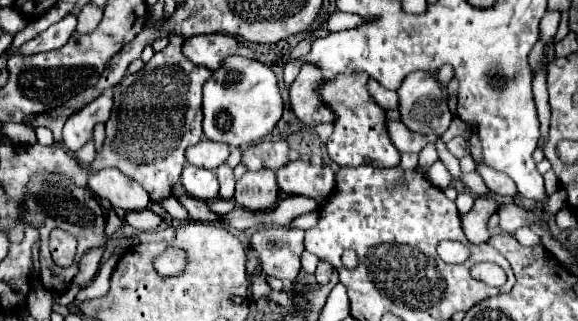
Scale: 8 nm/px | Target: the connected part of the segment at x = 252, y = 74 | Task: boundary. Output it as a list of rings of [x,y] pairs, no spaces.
[[[229,56],[203,84],[203,134],[229,146],[243,146],[263,138],[283,114],[283,100],[273,70],[253,58]]]

